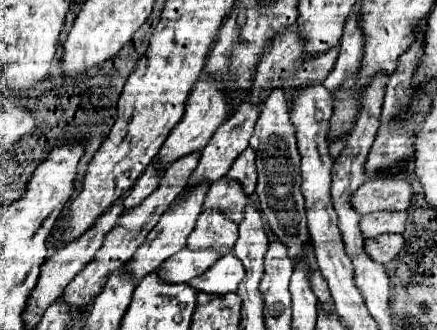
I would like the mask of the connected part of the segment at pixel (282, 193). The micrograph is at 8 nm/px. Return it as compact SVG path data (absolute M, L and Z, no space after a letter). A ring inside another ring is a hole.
M277 88L269 94L267 102L263 104L261 116L255 124L255 132L249 142L251 148L257 152L257 196L259 196L259 208L263 216L267 218L267 224L271 230L285 238L285 244L289 246L289 256L297 254L297 246L309 238L307 230L307 218L305 218L305 198L301 194L301 172L299 172L299 150L293 134L293 124L289 120L289 108L285 100L285 90Z

